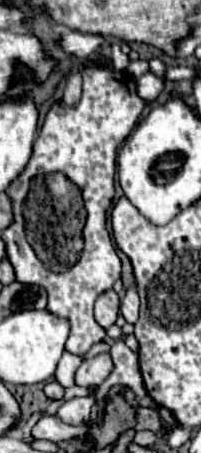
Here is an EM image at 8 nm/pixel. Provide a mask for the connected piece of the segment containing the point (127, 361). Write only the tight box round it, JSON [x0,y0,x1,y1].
[87,339,147,426]

